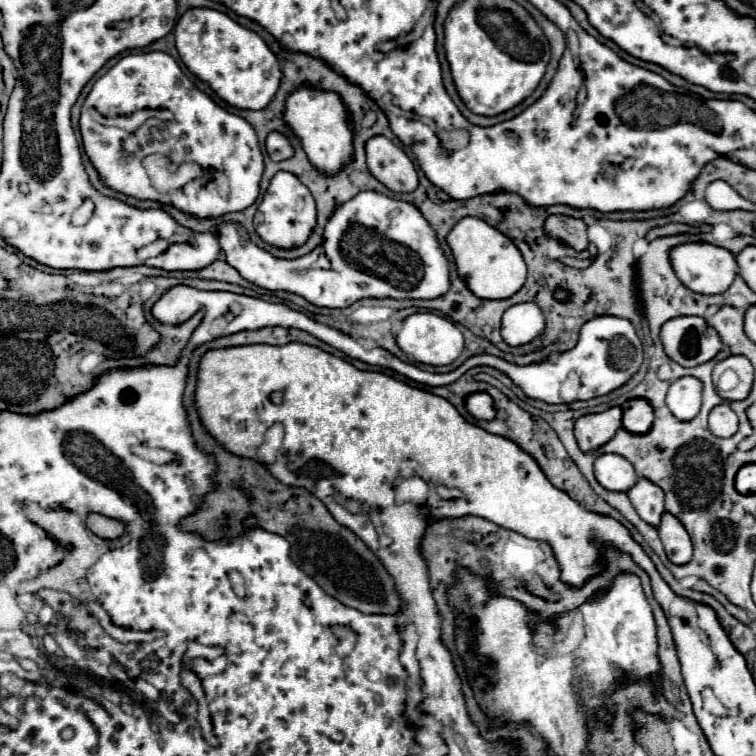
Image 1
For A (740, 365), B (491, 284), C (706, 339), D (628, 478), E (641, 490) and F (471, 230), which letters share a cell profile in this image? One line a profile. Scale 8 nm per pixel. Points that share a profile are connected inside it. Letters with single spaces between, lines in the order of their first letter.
A
B F
C
D
E

